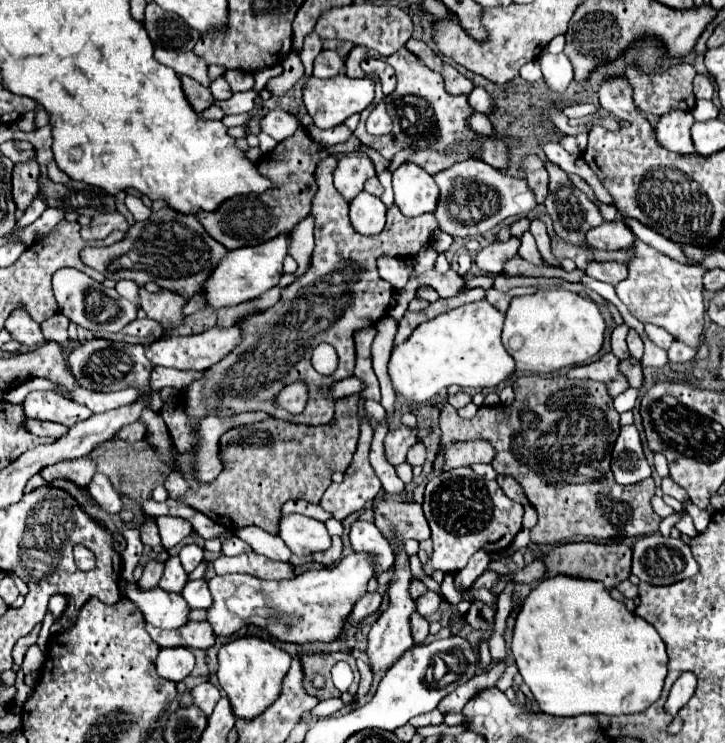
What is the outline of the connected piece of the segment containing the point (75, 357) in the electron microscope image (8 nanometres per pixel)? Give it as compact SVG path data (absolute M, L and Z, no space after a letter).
M89 340L77 346L71 356L69 364L77 382L95 392L117 392L129 386L139 388L145 394L145 386L149 382L149 374L153 364L145 356L145 348L141 344L127 344L127 342L109 342L109 340Z

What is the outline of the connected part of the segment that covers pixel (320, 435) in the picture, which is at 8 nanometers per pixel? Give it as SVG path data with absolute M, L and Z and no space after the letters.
M351 394L351 396L345 396L345 398L339 398L335 401L334 419L337 421L335 426L321 426L321 428L313 428L313 426L305 426L305 424L291 424L291 422L285 422L285 420L277 420L277 418L269 418L269 422L257 422L257 424L247 424L247 426L239 426L239 428L233 428L233 430L227 430L221 440L219 440L219 452L221 452L221 460L223 460L223 470L221 474L213 480L213 482L201 482L197 476L195 476L195 452L185 452L185 454L177 454L177 468L167 476L165 480L165 488L169 492L169 498L173 500L179 500L183 504L189 504L191 508L203 512L205 516L209 516L211 520L215 520L217 524L229 528L229 530L239 530L239 528L245 528L245 526L259 526L271 534L277 532L277 520L279 520L279 512L281 512L281 506L291 500L291 498L303 498L307 502L313 502L317 504L323 496L323 492L329 488L329 482L331 482L331 474L333 472L345 472L351 458L353 458L353 452L355 452L355 446L357 446L357 438L359 438L359 418L358 418L358 402L359 394Z

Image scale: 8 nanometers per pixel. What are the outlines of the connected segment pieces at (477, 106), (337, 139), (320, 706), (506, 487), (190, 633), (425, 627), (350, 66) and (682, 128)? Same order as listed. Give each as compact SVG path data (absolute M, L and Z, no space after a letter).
M473 88L469 94L467 94L467 102L469 102L469 106L473 108L473 110L477 110L477 112L485 112L485 114L489 114L489 110L491 110L491 98L489 98L489 94L483 90L483 88Z
M345 124L326 130L311 126L307 128L307 132L317 143L342 143L352 134Z
M329 698L320 701L311 711L311 713L318 717L327 717L335 714L346 706L340 698Z
M499 474L499 476L497 476L497 484L501 486L501 490L503 490L511 500L517 500L517 502L519 502L519 504L523 504L523 506L527 504L527 496L525 496L523 488L517 484L517 480L515 480L515 478Z
M187 622L177 630L147 630L159 646L189 646L189 648L211 648L215 634L209 622Z
M413 614L411 616L411 634L413 634L413 640L417 644L423 644L425 638L427 638L427 634L429 634L429 622L423 616Z
M355 46L351 52L349 52L349 56L347 56L347 60L345 60L345 74L347 76L351 76L351 78L363 78L365 74L363 74L363 70L361 70L361 60L363 58L367 58L367 56L375 56L375 58L379 58L377 54L373 54L371 50L367 50L365 46Z
M671 110L667 114L663 114L655 126L655 136L657 142L671 150L671 152L679 152L679 154L695 154L693 142L691 142L691 134L689 128L693 124L693 116L691 112L683 112L683 110Z

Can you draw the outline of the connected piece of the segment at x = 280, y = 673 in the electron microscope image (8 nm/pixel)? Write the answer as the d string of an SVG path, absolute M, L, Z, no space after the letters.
M241 636L229 644L223 644L219 648L217 678L227 698L231 700L235 716L255 718L265 710L265 706L275 702L277 694L281 692L281 680L289 670L289 664L291 656L283 648L277 648L275 642L263 640L259 636Z

